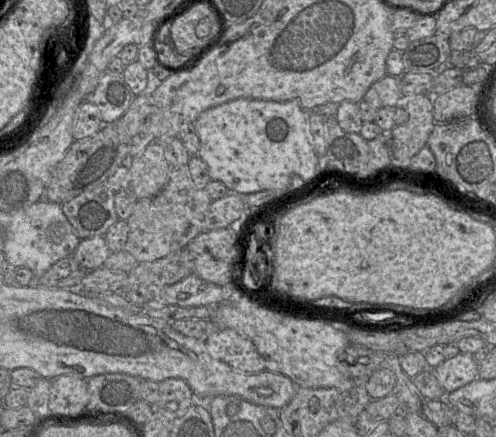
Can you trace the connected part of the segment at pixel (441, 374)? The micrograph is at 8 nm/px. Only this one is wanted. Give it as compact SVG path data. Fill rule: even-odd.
M458 354L435 368L434 375L444 389L451 393L478 378L479 366L472 354Z

